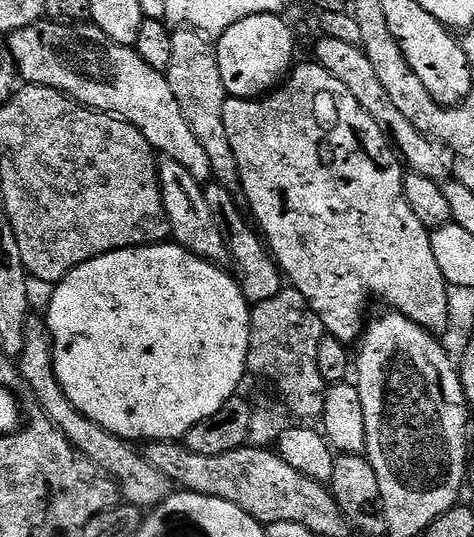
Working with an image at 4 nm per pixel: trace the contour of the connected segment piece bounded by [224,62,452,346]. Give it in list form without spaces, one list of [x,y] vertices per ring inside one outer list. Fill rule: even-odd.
[[[297,63],[287,77],[286,83],[277,87],[271,94],[250,100],[228,99],[224,107],[224,121],[226,122],[226,138],[230,138],[230,146],[234,150],[234,158],[238,162],[239,187],[244,188],[244,196],[248,199],[249,206],[252,207],[251,215],[254,220],[254,215],[256,215],[255,223],[268,247],[271,248],[272,256],[279,264],[280,271],[284,273],[287,283],[299,290],[302,298],[306,298],[306,302],[310,302],[310,306],[318,314],[318,318],[322,318],[327,335],[338,338],[338,342],[343,344],[355,345],[366,331],[364,315],[368,312],[368,303],[371,302],[372,296],[374,299],[388,304],[384,306],[389,309],[401,312],[402,315],[410,318],[428,332],[441,334],[440,332],[447,330],[448,323],[452,320],[452,300],[448,297],[450,285],[446,282],[442,270],[438,268],[432,245],[432,232],[426,226],[422,226],[422,222],[418,222],[414,210],[410,210],[410,202],[406,200],[404,193],[405,165],[396,149],[392,147],[392,141],[388,139],[388,135],[378,126],[378,122],[374,122],[372,115],[360,105],[358,98],[354,98],[354,94],[350,94],[350,90],[346,90],[346,86],[342,82],[338,82],[338,78],[331,76],[318,63]]]

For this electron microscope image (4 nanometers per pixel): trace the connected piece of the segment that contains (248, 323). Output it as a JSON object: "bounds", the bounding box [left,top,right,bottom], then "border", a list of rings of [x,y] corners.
{"bounds":[46,242,253,442],"border":[[[175,242],[144,244],[140,248],[114,250],[90,262],[82,262],[82,266],[70,270],[70,274],[66,274],[66,278],[51,289],[52,297],[48,300],[46,327],[52,335],[56,377],[66,390],[66,396],[74,402],[76,408],[82,410],[82,414],[86,414],[86,418],[90,418],[90,422],[98,422],[102,430],[110,430],[110,434],[129,442],[136,442],[135,440],[180,442],[190,429],[198,426],[198,422],[218,414],[218,410],[222,410],[222,406],[226,406],[226,402],[241,391],[240,383],[244,380],[244,372],[249,371],[248,351],[252,334],[253,305],[240,288],[239,279],[231,271],[230,273],[224,271],[228,270],[219,264],[203,260],[183,248],[181,244]]]}

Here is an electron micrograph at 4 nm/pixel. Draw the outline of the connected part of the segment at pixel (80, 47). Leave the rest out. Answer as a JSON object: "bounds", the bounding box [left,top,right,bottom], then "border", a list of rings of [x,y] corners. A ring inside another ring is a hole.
{"bounds":[6,18,213,182],"border":[[[47,18],[19,28],[7,37],[6,43],[24,84],[41,84],[65,92],[87,108],[119,116],[142,130],[157,153],[174,162],[182,162],[196,180],[208,182],[213,179],[210,154],[202,148],[190,122],[186,122],[186,114],[182,114],[182,106],[178,106],[178,98],[174,98],[167,75],[142,62],[135,48],[123,48],[106,38],[97,24],[57,22]]]}

